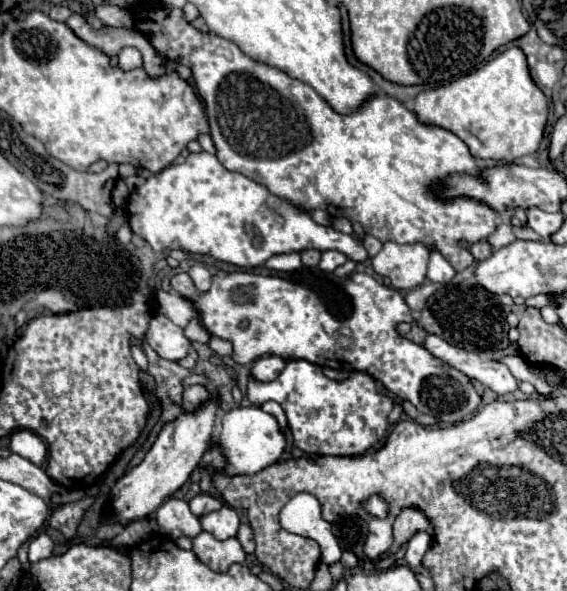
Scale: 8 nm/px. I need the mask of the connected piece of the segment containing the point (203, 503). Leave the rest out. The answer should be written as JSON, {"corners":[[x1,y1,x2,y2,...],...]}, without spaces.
{"corners":[[202,493,202,495,198,495,198,497,194,497,194,499,190,501,190,511,192,511,196,517,202,517,202,515,212,513,212,511,218,511,220,507,222,507,222,501,214,499,214,497,206,495,206,493]]}

